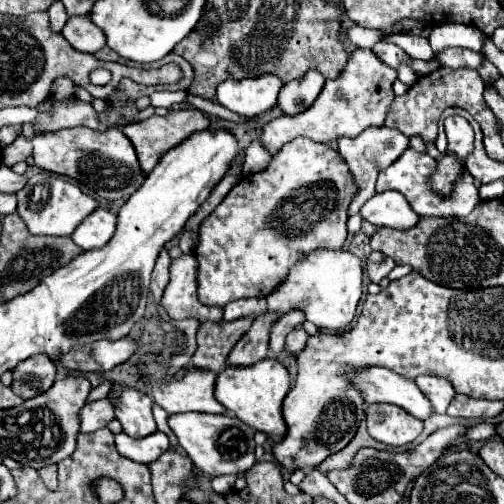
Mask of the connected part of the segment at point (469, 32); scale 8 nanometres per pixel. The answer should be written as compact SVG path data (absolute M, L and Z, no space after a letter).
M458 23L434 25L430 35L430 45L434 53L446 47L464 47L472 51L482 51L484 41L486 41L486 35L480 29L472 25L458 25Z

